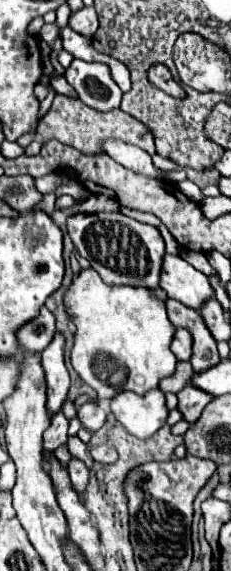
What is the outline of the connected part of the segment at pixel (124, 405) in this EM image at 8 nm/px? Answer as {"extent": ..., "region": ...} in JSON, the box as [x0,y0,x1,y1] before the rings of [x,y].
{"extent":[111,389,167,439],"region":[[[151,389],[151,393],[145,395],[131,391],[117,393],[117,397],[111,399],[111,411],[115,419],[139,439],[151,437],[167,419],[165,395],[159,389]]]}

